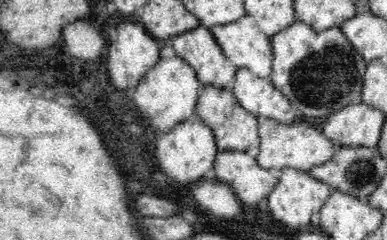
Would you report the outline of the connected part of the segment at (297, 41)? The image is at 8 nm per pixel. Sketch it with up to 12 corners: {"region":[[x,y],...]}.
{"region":[[341,27],[273,39],[270,78],[303,117],[362,100],[366,58]]}

